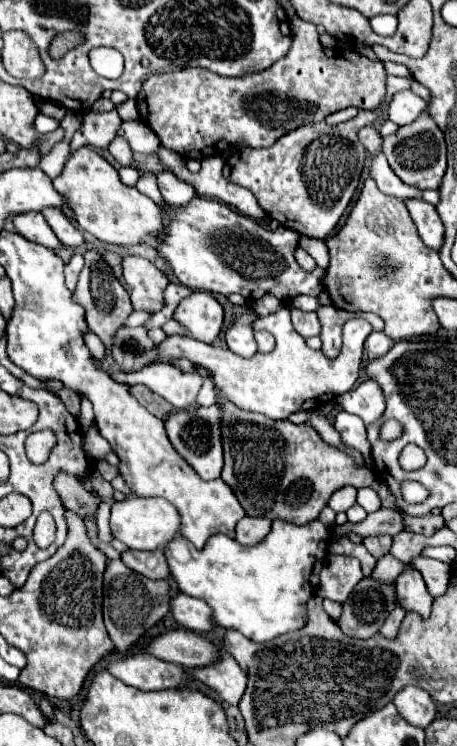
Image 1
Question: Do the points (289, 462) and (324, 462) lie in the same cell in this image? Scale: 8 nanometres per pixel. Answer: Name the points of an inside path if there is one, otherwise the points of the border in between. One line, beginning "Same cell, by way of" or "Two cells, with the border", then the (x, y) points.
Same cell, by way of (308, 454)

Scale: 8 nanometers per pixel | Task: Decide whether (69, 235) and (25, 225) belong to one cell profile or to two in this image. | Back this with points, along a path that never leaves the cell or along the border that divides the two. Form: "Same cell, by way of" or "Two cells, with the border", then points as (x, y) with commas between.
Two cells, with the border (41, 212), (49, 226), (53, 229), (53, 232), (57, 235), (57, 238), (64, 245)

